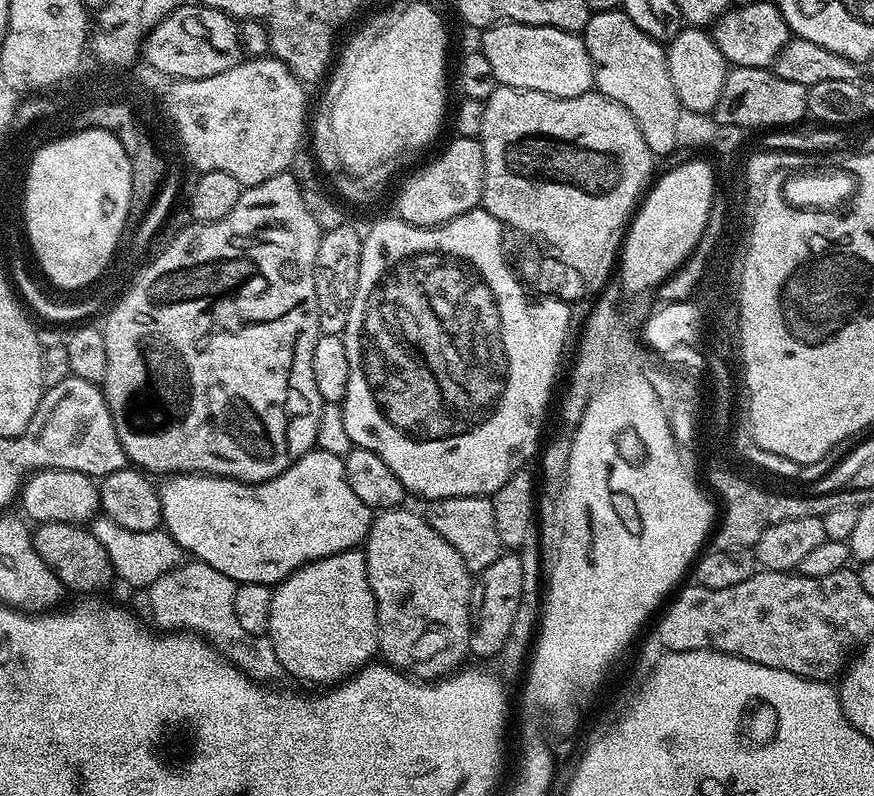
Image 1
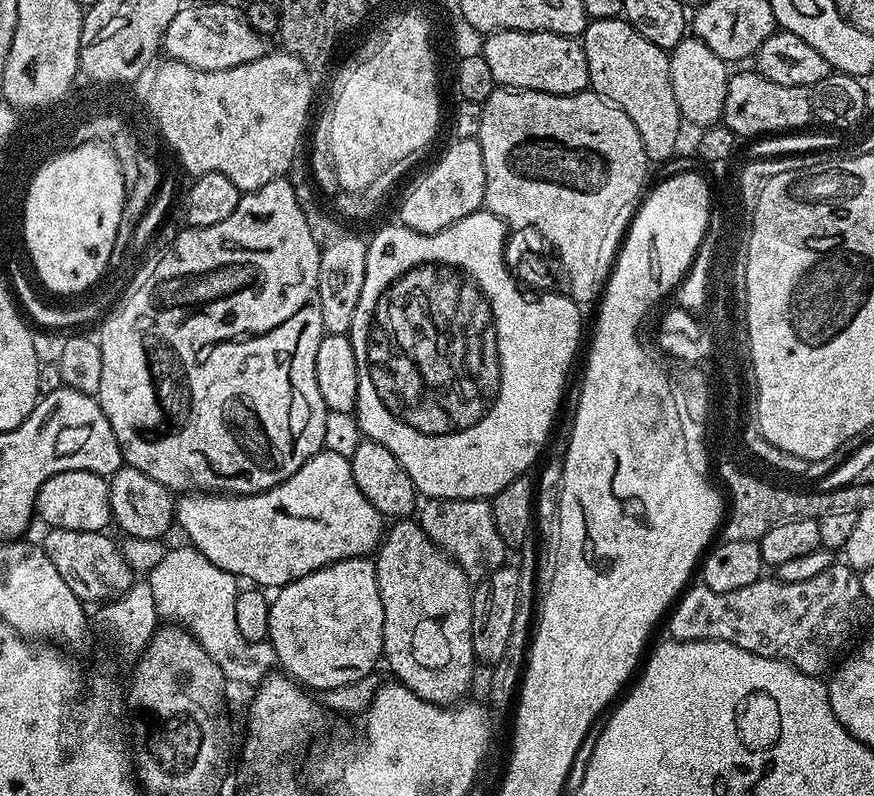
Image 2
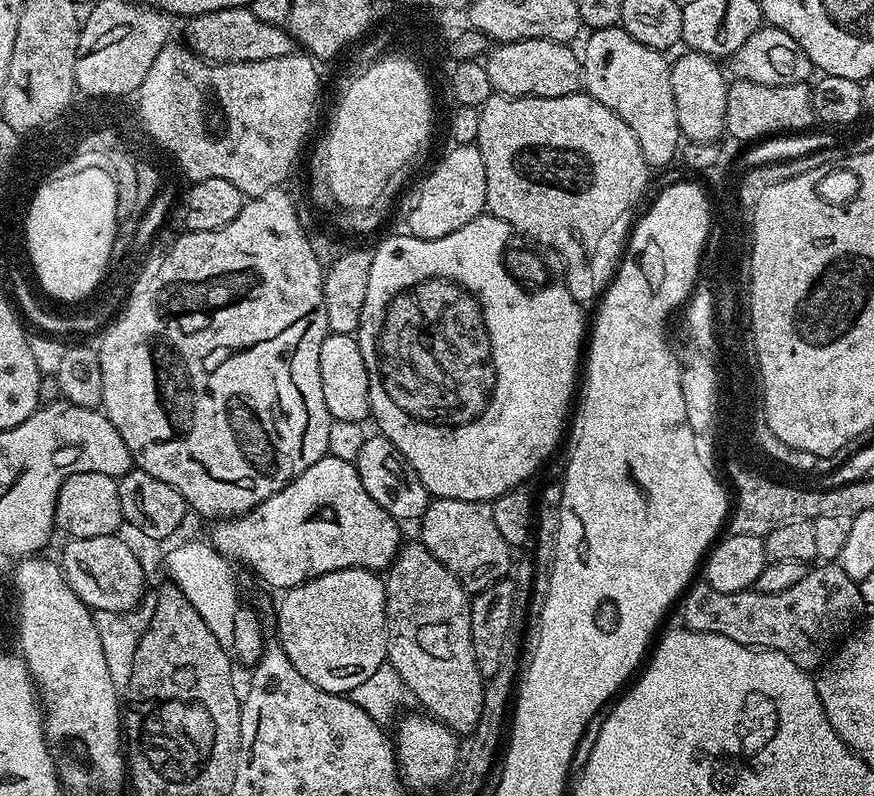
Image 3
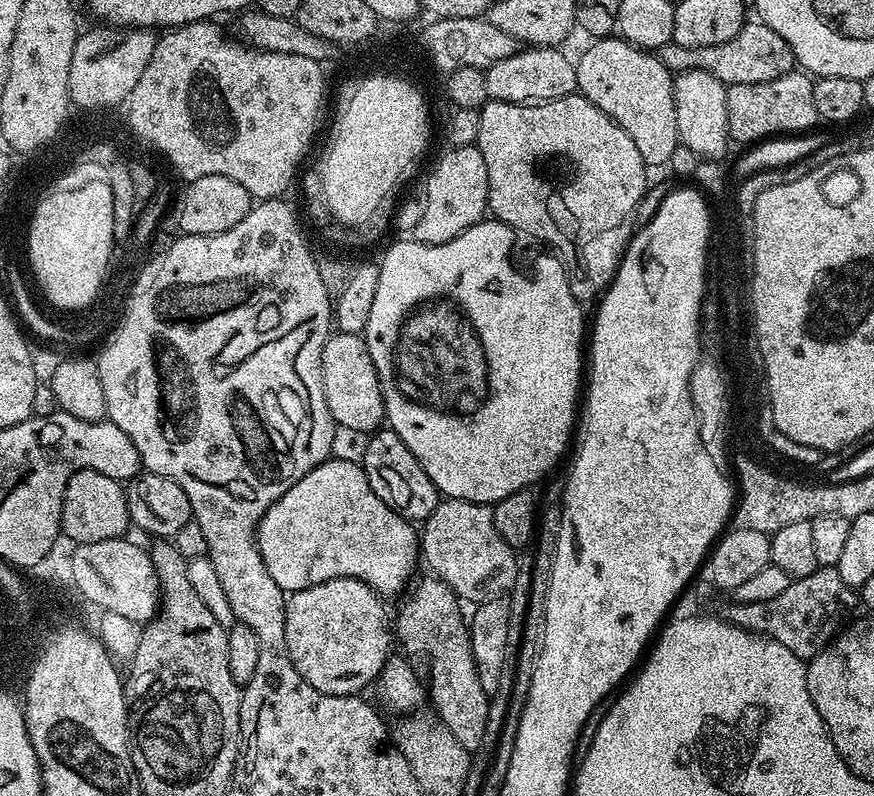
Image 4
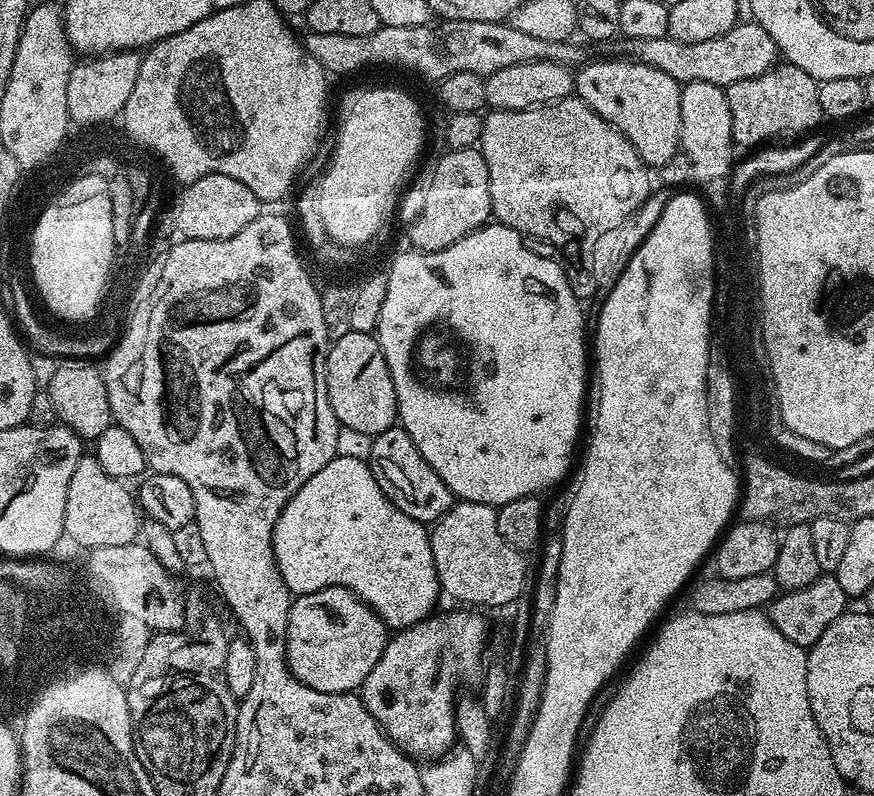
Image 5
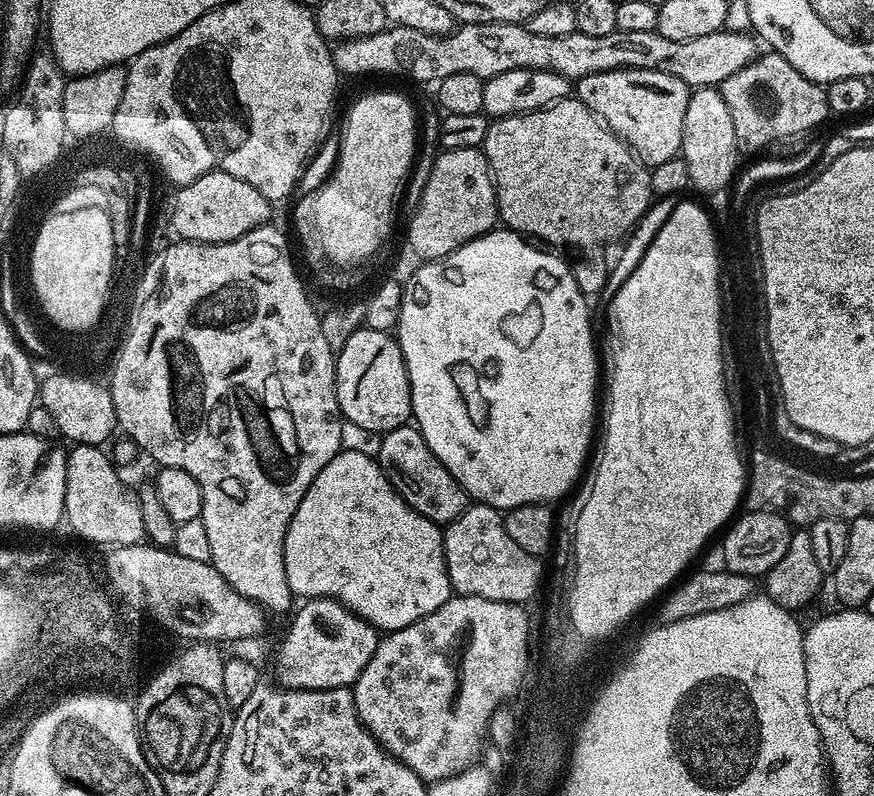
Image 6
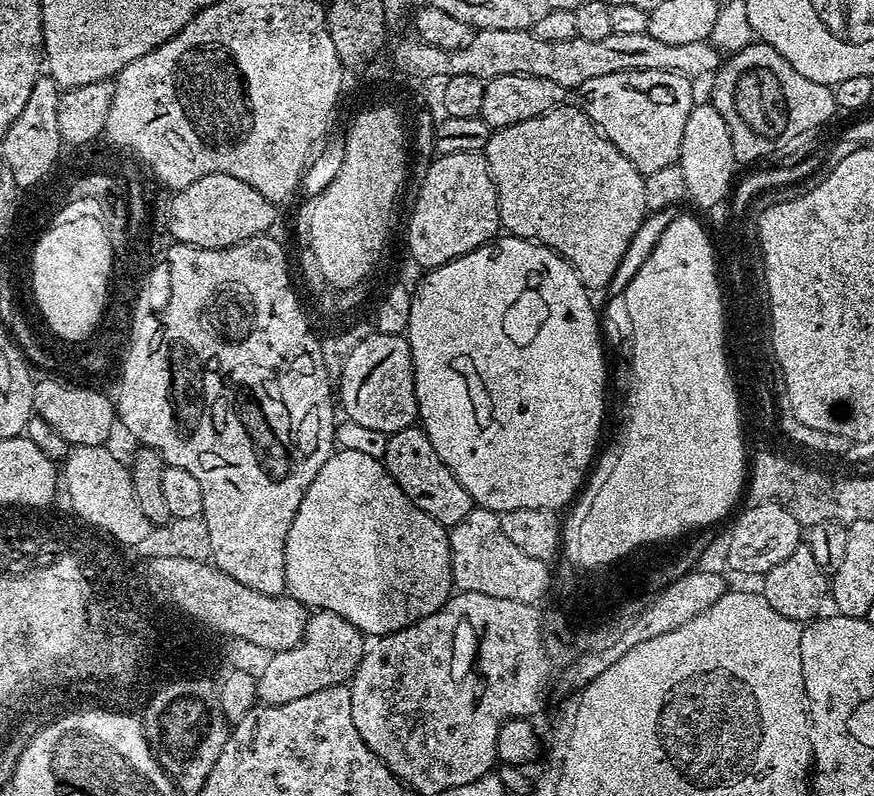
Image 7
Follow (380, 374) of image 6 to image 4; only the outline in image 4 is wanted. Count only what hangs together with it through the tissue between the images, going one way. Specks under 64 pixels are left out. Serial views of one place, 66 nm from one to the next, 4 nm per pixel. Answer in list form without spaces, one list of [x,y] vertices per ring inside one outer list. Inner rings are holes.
[[[342,331],[329,335],[322,346],[322,390],[335,424],[371,434],[385,423],[378,374],[374,370],[370,350],[366,350],[364,345],[363,335]]]

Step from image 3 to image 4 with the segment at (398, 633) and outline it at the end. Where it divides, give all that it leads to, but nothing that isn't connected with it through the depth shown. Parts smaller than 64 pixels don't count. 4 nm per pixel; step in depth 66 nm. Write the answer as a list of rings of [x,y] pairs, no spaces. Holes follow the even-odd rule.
[[[424,575],[409,587],[403,597],[403,604],[394,618],[394,634],[397,643],[402,646],[401,651],[412,660],[428,660],[428,676],[426,684],[428,696],[438,718],[448,729],[458,742],[462,743],[464,749],[470,754],[479,751],[485,740],[486,721],[489,717],[490,697],[484,692],[480,678],[478,678],[477,666],[473,658],[471,648],[469,625],[466,618],[462,616],[460,610],[461,603],[459,597],[450,590],[448,586],[436,576]]]

